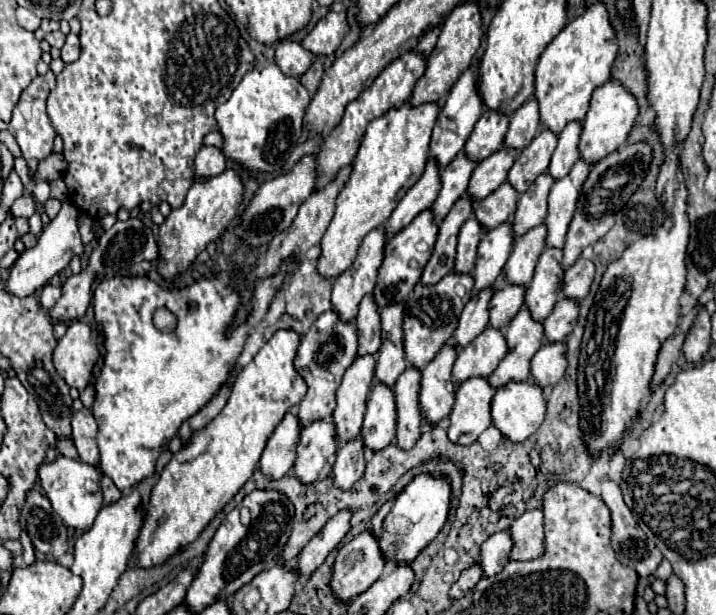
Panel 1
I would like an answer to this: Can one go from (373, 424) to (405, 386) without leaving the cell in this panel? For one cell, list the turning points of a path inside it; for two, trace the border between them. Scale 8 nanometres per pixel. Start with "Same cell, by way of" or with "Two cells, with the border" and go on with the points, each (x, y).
Two cells, with the border (393, 387), (397, 410), (397, 434), (394, 442)

